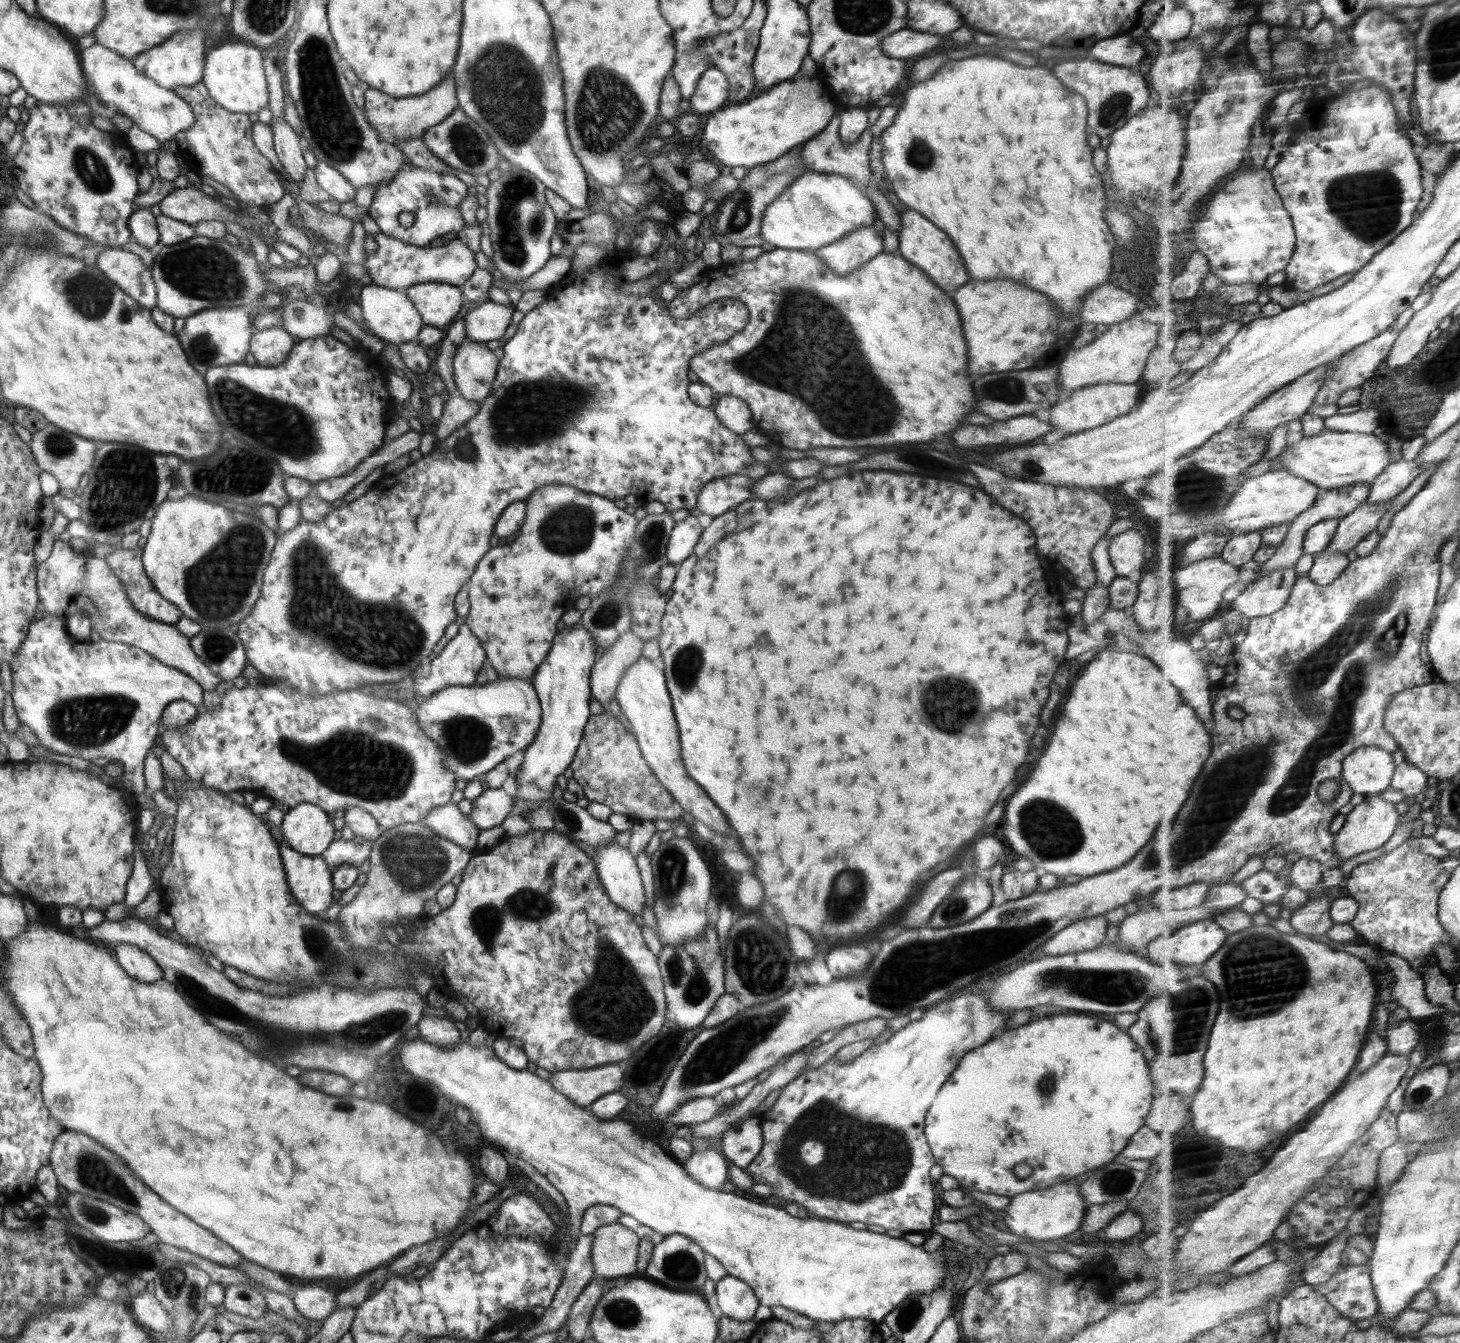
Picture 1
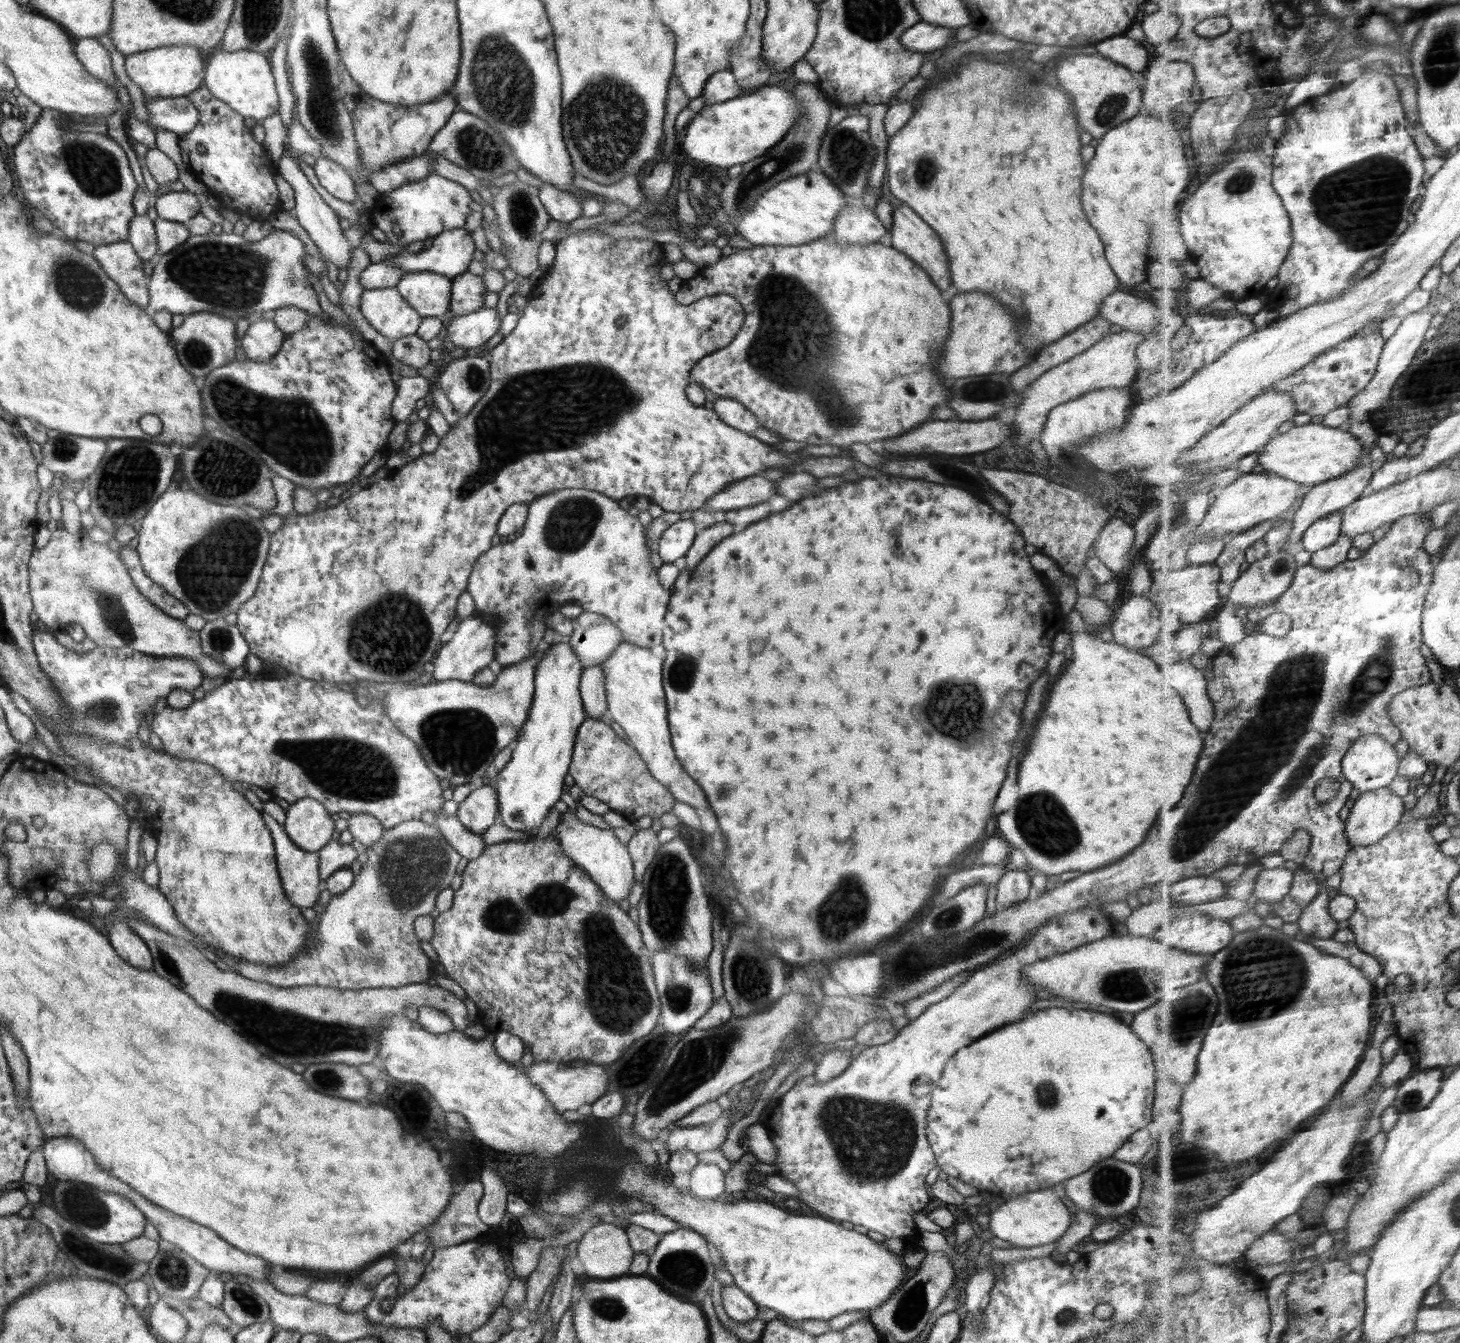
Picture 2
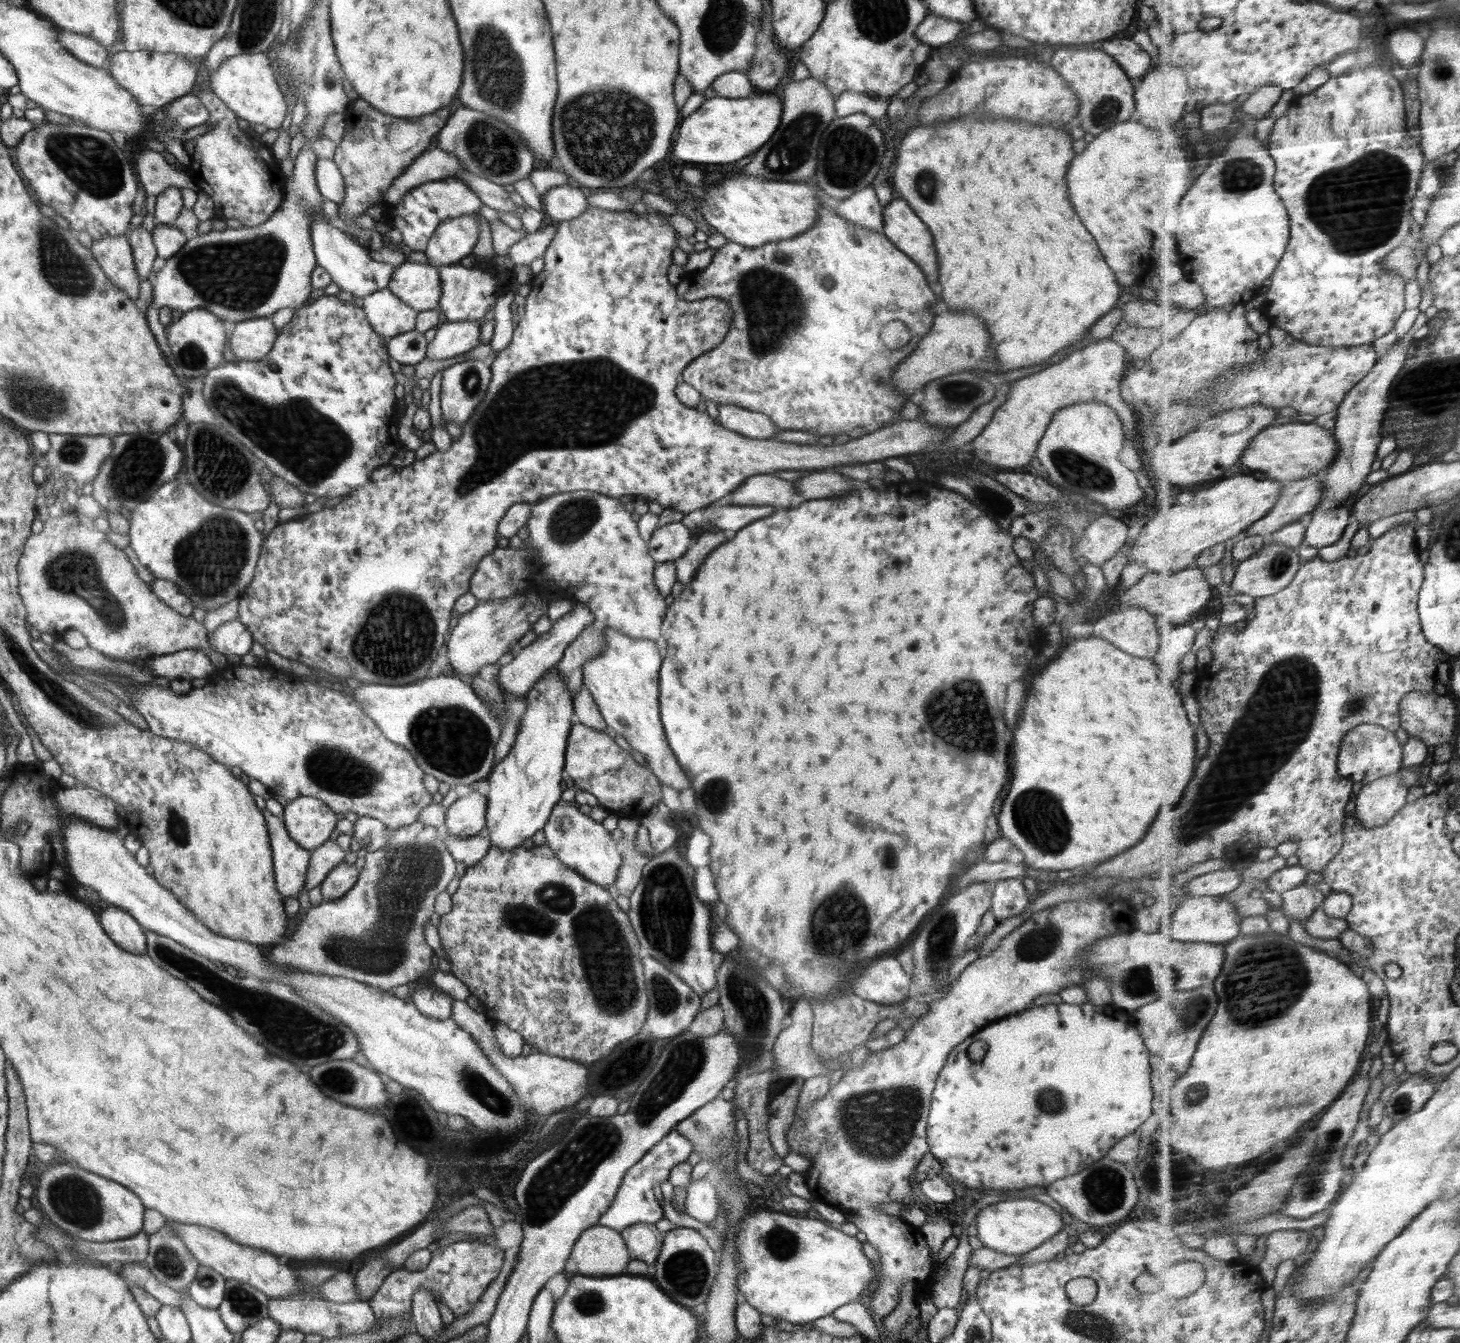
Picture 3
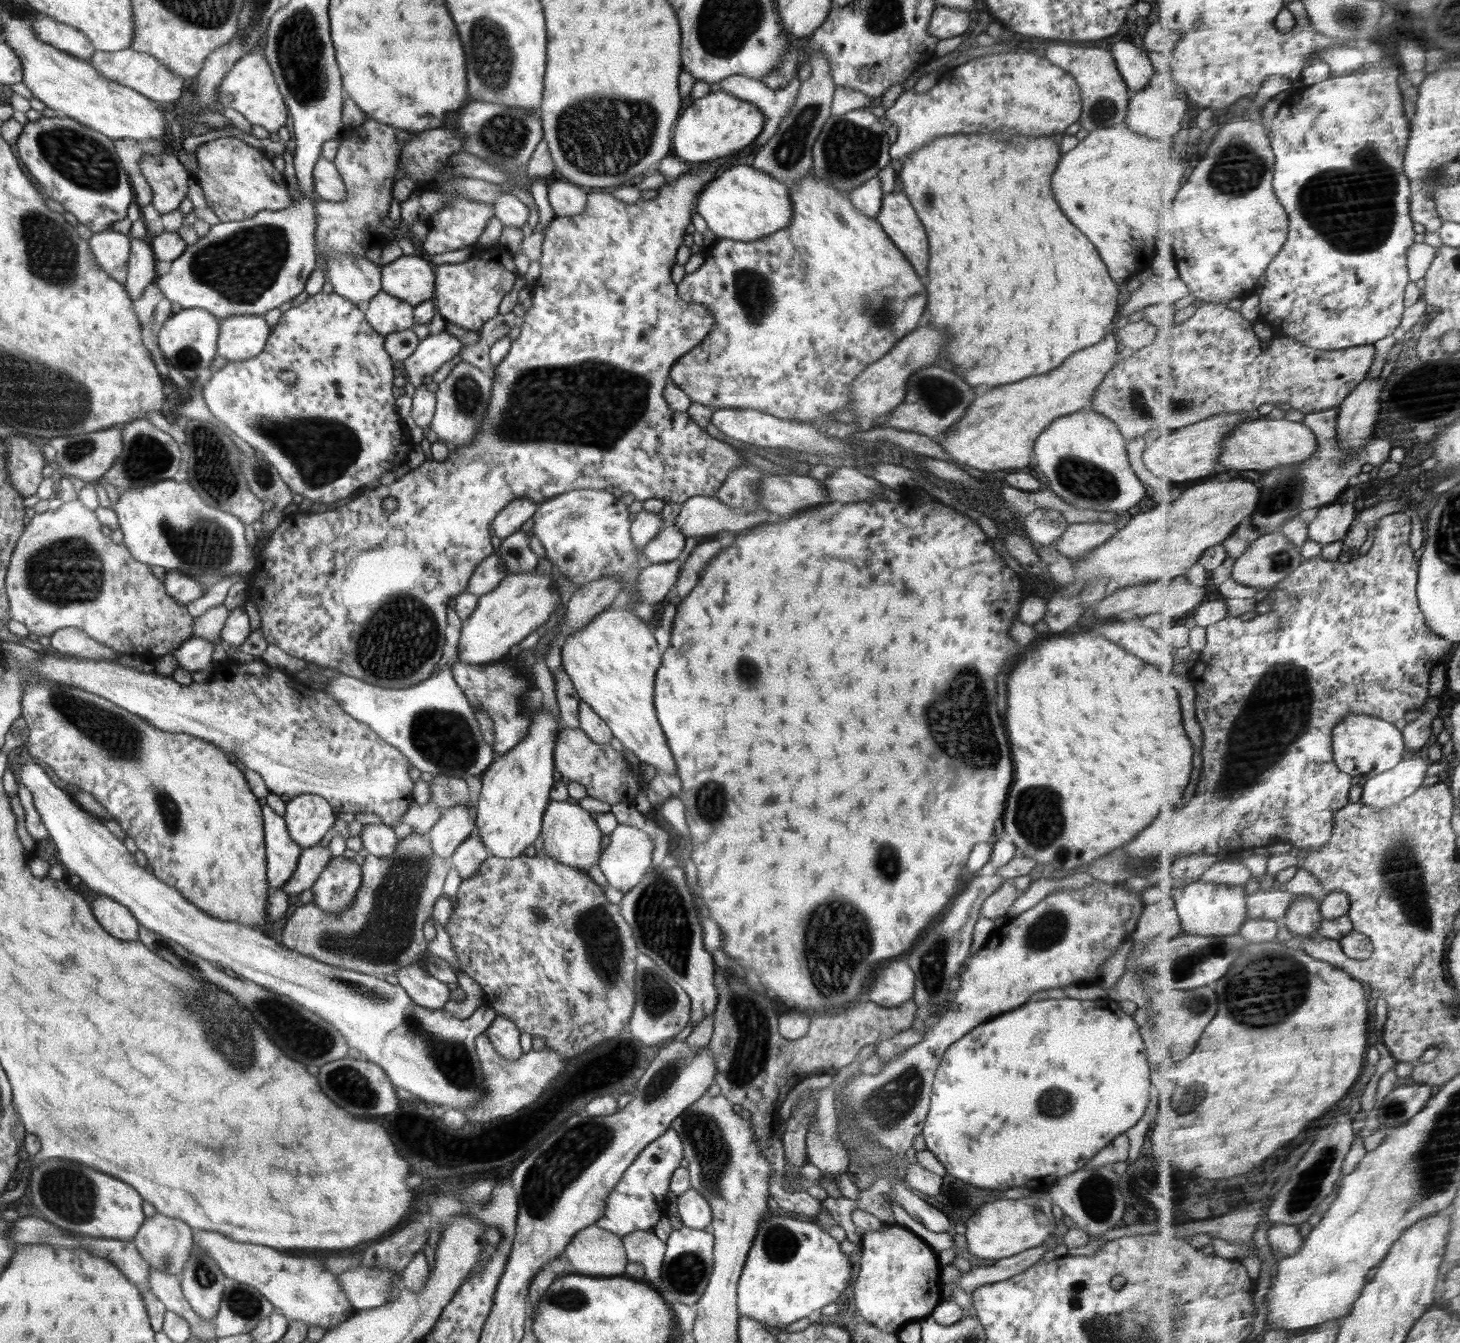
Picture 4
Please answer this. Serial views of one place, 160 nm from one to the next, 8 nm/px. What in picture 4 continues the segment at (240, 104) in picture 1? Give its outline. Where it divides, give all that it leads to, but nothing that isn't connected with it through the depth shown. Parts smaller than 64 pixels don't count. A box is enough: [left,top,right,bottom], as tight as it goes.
[217,52,289,133]

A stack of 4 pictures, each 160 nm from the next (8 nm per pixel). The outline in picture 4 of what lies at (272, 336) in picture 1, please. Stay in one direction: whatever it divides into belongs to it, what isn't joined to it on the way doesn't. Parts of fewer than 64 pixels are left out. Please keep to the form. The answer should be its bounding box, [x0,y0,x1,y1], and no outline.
[216,314,271,362]

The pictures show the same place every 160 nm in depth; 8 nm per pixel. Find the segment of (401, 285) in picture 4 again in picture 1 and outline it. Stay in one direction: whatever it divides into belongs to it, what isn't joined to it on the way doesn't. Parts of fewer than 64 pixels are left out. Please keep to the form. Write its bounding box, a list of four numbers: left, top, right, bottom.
[405,282,462,330]

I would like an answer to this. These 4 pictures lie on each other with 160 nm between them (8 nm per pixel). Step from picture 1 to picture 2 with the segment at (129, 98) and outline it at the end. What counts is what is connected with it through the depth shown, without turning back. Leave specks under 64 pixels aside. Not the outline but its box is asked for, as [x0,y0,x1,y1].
[73,38,200,136]

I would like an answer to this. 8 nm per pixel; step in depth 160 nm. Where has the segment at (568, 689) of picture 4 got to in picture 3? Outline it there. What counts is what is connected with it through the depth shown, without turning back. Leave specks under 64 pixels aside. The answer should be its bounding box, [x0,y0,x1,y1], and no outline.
[556,624,605,698]

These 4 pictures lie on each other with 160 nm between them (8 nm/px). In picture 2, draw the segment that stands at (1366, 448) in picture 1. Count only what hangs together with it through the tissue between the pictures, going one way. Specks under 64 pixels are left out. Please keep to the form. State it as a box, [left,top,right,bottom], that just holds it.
[1258,422,1365,487]

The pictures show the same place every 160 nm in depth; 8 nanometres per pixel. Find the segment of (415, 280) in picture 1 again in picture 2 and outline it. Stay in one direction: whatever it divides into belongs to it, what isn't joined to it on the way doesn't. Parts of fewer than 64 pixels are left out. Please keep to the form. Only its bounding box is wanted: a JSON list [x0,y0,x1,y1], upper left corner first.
[384,227,475,279]

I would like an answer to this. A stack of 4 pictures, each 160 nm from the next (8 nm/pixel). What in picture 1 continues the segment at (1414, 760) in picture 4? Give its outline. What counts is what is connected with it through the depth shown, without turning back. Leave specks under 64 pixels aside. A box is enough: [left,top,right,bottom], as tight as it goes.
[1336,793,1404,865]

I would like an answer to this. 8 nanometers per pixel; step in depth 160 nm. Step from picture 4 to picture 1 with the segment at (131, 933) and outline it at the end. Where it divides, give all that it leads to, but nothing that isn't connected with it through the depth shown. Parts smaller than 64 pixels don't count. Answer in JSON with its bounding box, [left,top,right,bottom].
[112,944,164,982]

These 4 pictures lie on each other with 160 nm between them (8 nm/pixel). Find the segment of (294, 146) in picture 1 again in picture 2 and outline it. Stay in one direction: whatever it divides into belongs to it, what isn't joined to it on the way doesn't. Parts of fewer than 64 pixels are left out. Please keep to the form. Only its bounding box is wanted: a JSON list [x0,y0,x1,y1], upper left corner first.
[276,153,353,268]

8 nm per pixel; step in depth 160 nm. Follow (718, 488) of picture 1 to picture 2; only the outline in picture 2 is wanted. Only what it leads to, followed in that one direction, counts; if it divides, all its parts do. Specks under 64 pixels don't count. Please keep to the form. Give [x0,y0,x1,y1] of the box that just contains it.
[705,474,777,510]

